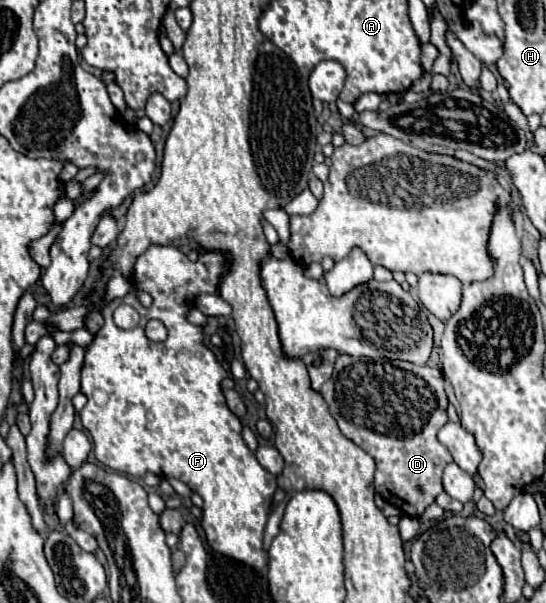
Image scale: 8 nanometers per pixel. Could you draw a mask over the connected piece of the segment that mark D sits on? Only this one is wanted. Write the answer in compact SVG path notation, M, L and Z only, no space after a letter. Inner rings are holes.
M339 355L335 361L335 371L331 379L321 387L321 395L329 405L331 415L339 423L339 429L347 439L365 449L377 463L375 471L375 491L399 511L419 517L427 505L443 491L441 475L445 465L449 465L451 453L437 441L437 431L449 421L447 419L447 395L443 389L443 375L439 369L427 365L413 365L407 361L393 359L355 359L351 355ZM419 423L427 423L419 431Z

